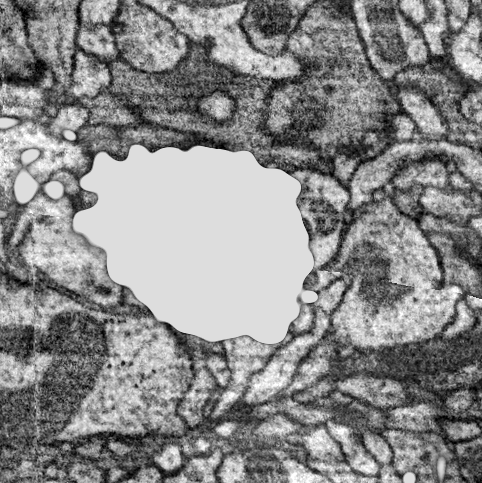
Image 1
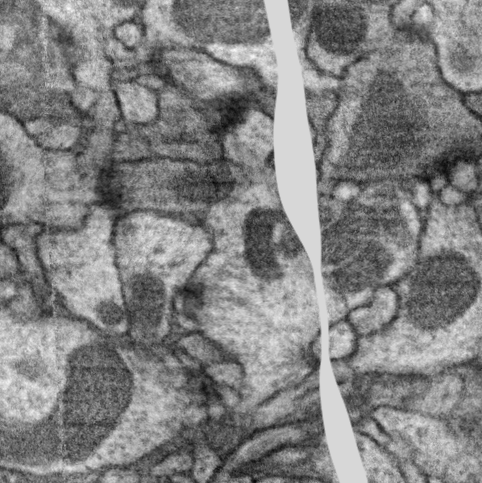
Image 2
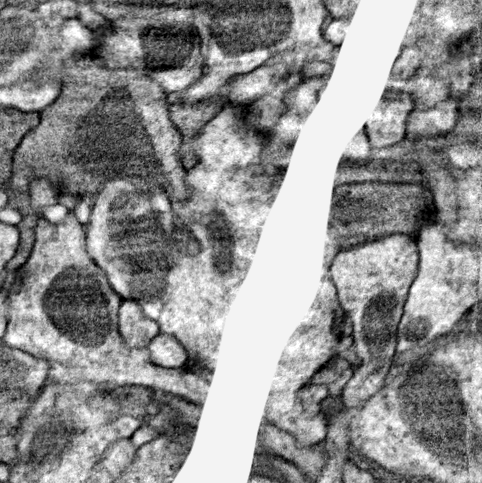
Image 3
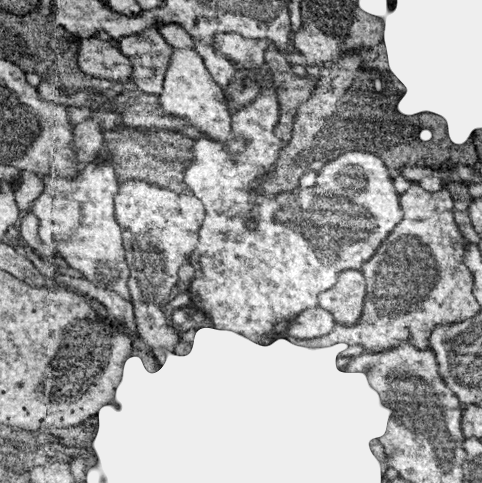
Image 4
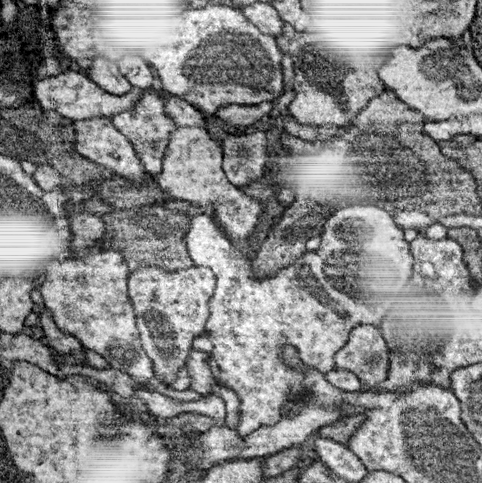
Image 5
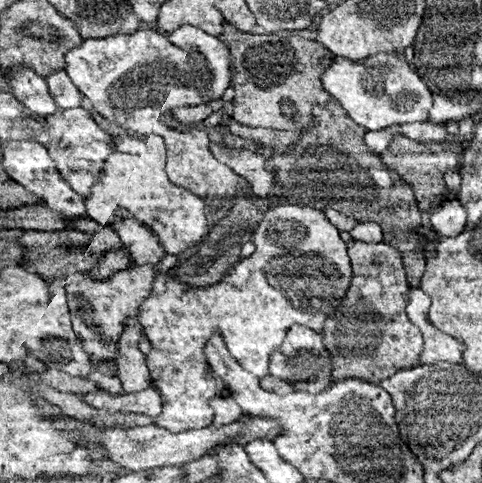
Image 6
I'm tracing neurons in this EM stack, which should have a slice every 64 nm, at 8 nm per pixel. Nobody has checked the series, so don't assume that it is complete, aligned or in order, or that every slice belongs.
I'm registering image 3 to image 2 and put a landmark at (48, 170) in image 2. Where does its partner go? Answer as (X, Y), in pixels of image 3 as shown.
(478, 188)

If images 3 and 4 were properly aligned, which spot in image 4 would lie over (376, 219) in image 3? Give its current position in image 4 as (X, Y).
(157, 163)

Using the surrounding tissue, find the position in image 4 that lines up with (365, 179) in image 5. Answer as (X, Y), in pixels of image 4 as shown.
(363, 122)

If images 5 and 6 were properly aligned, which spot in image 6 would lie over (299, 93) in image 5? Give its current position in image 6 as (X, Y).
(241, 96)

